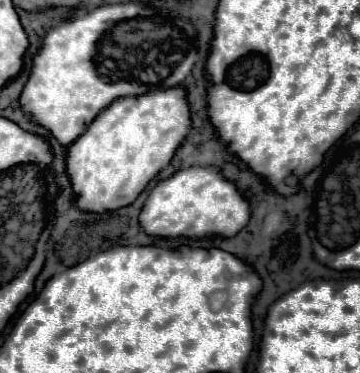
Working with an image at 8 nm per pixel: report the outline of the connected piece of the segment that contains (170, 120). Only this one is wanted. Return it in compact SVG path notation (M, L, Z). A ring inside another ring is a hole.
M171 87L169 91L153 91L139 97L121 97L113 101L69 147L67 171L73 183L73 193L77 195L77 207L83 211L101 213L133 203L139 193L149 185L149 181L171 163L177 147L183 143L189 129L191 113L183 87Z

